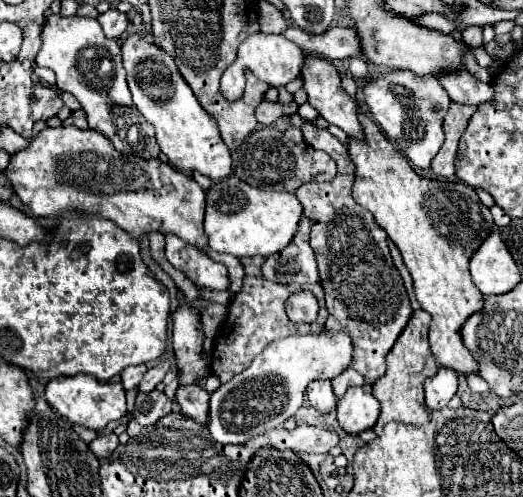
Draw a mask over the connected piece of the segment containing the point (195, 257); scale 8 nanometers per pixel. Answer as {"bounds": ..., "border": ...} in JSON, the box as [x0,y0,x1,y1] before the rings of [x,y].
{"bounds":[165,235,229,289],"border":[[[165,235],[165,255],[175,269],[183,271],[199,287],[227,289],[229,277],[225,265],[207,257],[205,251],[185,251],[187,247],[177,235]]]}

